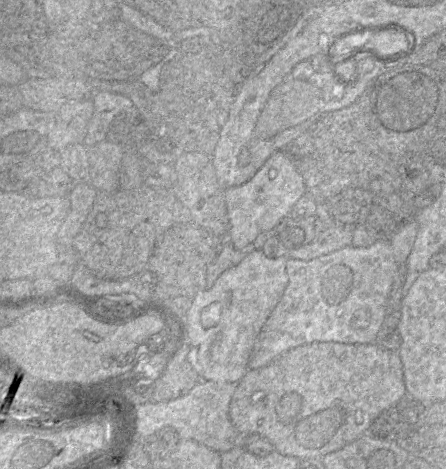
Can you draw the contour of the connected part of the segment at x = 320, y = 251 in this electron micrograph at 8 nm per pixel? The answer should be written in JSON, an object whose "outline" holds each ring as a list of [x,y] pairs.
{"outline":[[[339,225],[326,226],[310,244],[287,251],[288,258],[309,261],[352,245],[352,228]]]}

